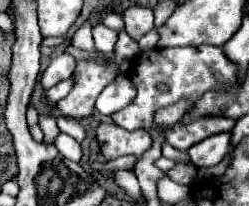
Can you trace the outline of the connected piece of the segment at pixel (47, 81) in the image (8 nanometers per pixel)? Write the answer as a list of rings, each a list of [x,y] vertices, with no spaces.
[[[62,53],[52,59],[41,76],[40,82],[45,90],[60,82],[60,77],[70,77],[76,67],[76,60],[68,53]]]

